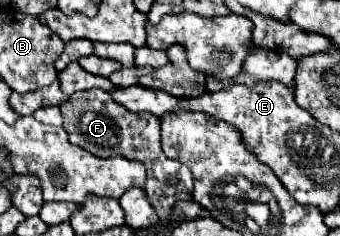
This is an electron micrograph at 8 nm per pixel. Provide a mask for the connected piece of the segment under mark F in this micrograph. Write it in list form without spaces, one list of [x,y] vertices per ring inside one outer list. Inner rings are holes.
[[[92,88],[84,92],[72,94],[64,104],[60,104],[64,116],[64,130],[68,140],[74,146],[88,150],[94,156],[118,156],[118,154],[96,154],[96,152],[120,152],[120,156],[128,160],[138,160],[146,164],[148,180],[146,180],[146,196],[160,220],[170,220],[176,202],[192,200],[192,172],[184,168],[178,160],[164,156],[160,148],[160,118],[148,112],[132,114],[124,106],[116,104],[108,92]],[[176,176],[180,182],[176,186],[166,186],[166,180]]]

